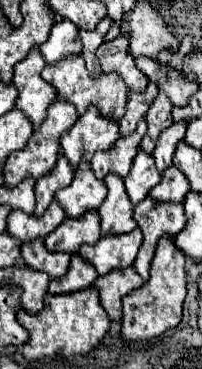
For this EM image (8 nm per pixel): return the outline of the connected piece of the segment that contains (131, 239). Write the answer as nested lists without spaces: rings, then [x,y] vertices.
[[[133,229],[125,235],[103,235],[95,245],[83,245],[79,255],[95,265],[99,275],[109,273],[111,269],[123,269],[135,261],[135,255],[141,247],[143,235],[139,229]]]

